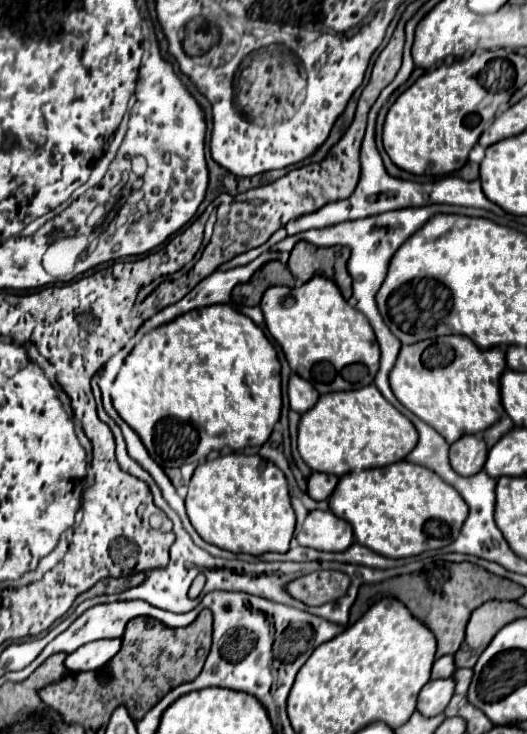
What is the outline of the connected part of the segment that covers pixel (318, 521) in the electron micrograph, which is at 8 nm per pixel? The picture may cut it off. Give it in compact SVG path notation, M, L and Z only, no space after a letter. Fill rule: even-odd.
M312 510L302 528L296 534L300 546L322 550L322 552L344 552L352 542L354 534L346 520L338 520L330 510Z

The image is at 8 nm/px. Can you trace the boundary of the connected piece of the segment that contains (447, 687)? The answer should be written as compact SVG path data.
M446 678L446 680L430 680L420 696L418 696L418 704L416 704L416 710L430 718L430 716L436 716L436 714L442 714L444 708L448 706L450 698L454 694L454 680L452 678Z

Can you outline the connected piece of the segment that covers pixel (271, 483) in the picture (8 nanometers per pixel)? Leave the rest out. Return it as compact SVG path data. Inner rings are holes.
M226 454L200 464L188 486L186 512L206 542L234 554L288 552L296 528L286 476L276 464L260 456Z

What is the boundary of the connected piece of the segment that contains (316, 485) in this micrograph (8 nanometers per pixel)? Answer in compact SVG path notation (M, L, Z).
M314 472L314 474L308 478L308 494L310 494L314 500L328 500L328 496L332 496L336 484L338 484L338 476Z

